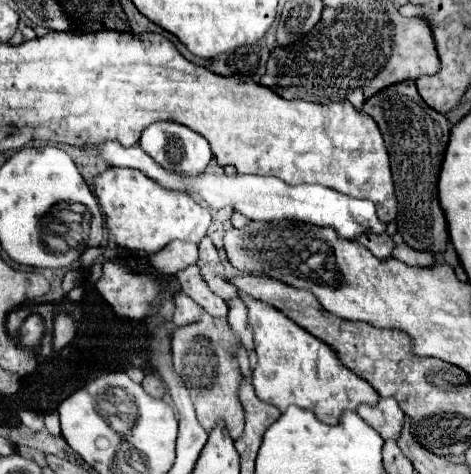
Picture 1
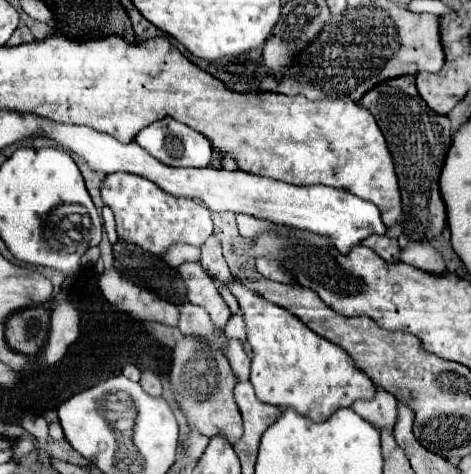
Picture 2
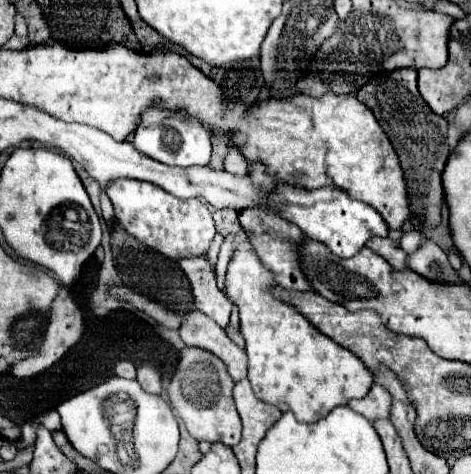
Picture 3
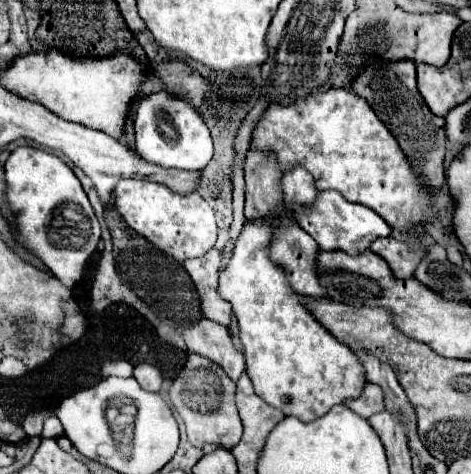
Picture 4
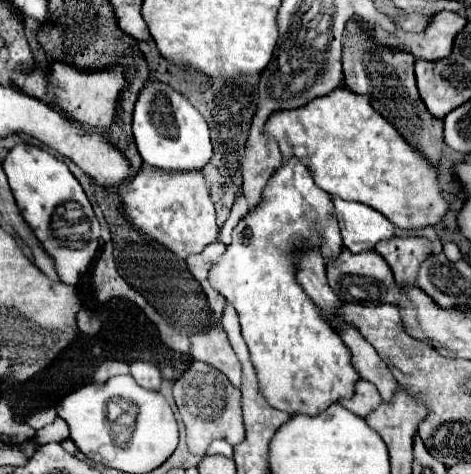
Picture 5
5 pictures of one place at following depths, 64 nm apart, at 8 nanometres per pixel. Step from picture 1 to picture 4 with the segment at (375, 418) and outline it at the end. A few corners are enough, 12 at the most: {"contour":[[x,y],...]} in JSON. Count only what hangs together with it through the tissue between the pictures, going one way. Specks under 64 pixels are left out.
{"contour":[[366,384],[358,400],[344,402],[362,418],[384,410],[384,394],[376,384]]}

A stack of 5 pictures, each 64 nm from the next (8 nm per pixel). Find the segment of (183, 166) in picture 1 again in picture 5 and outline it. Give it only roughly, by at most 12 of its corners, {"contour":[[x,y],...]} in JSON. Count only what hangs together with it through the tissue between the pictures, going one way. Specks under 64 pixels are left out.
{"contour":[[152,80],[134,108],[144,164],[188,172],[212,158],[210,128]]}

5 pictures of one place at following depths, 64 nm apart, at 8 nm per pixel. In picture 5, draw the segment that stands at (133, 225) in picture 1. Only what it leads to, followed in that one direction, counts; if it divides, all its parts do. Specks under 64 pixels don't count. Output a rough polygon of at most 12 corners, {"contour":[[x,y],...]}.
{"contour":[[144,168],[126,216],[182,260],[216,242],[202,172]]}

